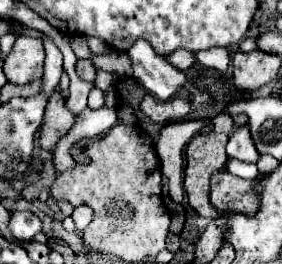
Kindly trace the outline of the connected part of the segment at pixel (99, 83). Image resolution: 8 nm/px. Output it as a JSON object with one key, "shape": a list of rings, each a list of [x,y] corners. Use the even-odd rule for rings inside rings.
{"shape":[[[97,68],[97,76],[95,76],[95,80],[93,80],[93,82],[95,82],[95,86],[97,86],[97,88],[101,88],[101,90],[105,90],[105,92],[107,92],[107,90],[111,90],[111,88],[113,88],[113,80],[115,80],[115,76],[113,76],[111,72],[103,72],[103,70],[99,70],[99,68]]]}

